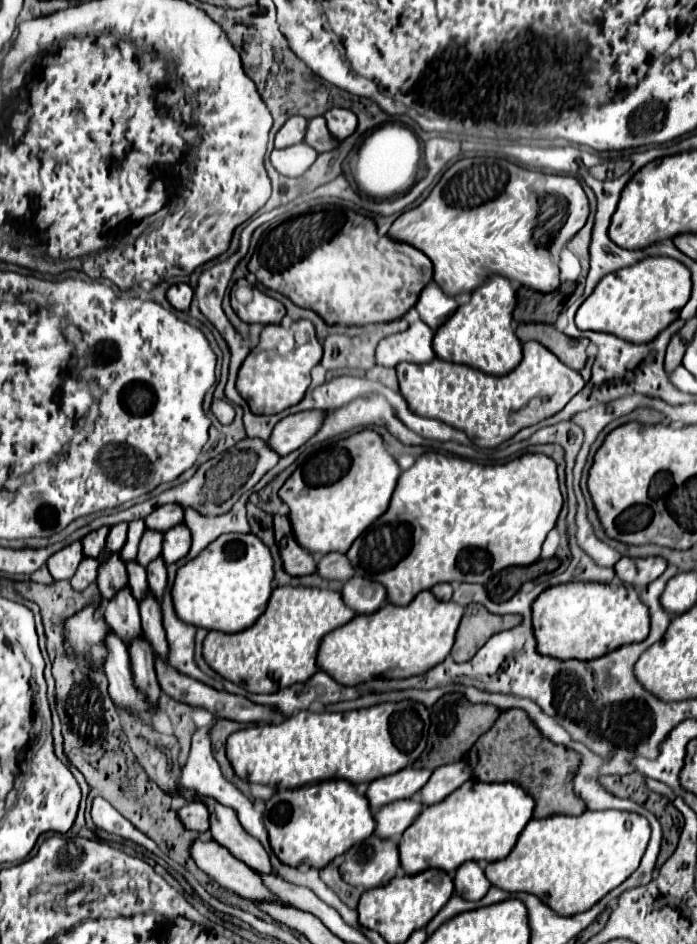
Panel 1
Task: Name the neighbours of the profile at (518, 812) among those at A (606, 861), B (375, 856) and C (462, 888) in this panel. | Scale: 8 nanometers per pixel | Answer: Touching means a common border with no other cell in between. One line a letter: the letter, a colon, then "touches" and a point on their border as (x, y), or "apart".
A: touches (513, 846)
B: touches (399, 855)
C: touches (465, 862)

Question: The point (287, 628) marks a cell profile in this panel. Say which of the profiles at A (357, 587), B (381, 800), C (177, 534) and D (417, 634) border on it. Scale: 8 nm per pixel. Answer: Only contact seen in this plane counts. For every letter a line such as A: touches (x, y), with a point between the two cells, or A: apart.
A: touches (346, 605)
B: apart
C: apart
D: touches (325, 636)

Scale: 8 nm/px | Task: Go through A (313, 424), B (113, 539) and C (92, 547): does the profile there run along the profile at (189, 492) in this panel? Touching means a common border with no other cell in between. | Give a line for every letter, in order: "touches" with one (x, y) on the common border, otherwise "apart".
A: touches (273, 449)
B: touches (118, 523)
C: touches (101, 526)

